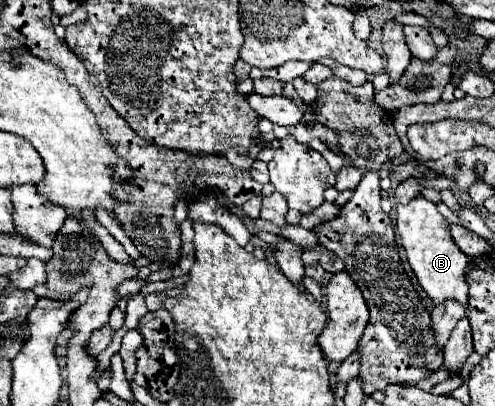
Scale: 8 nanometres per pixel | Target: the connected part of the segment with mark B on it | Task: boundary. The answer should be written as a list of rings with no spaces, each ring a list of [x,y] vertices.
[[[419,194],[407,206],[397,206],[397,234],[407,252],[407,262],[431,302],[439,306],[447,300],[455,300],[467,308],[465,268],[469,264],[469,256],[465,256],[453,242],[449,234],[449,222],[437,212],[435,204]]]

